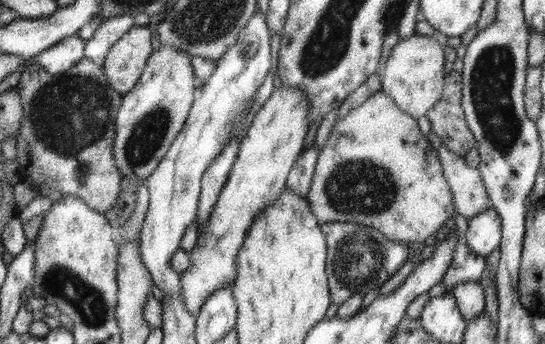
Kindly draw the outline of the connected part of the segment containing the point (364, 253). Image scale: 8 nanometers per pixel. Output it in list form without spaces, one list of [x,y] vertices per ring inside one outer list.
[[[337,221],[320,223],[319,229],[325,234],[327,242],[326,272],[330,299],[337,307],[355,295],[365,297],[377,283],[379,271],[385,271],[387,277],[394,276],[407,261],[408,245],[389,241],[382,233],[377,233],[374,226]]]

